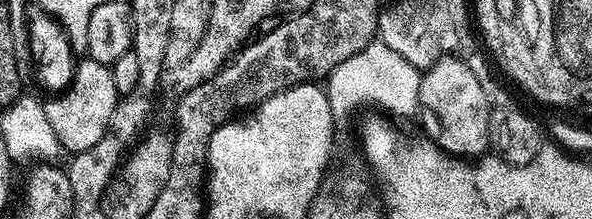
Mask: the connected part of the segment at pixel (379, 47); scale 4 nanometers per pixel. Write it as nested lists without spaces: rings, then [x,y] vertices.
[[[371,41],[368,46],[349,56],[335,70],[332,70],[325,82],[327,97],[332,107],[351,106],[355,102],[381,102],[391,108],[397,106],[420,105],[419,79],[420,71],[416,70],[405,56],[393,52],[393,48]]]

